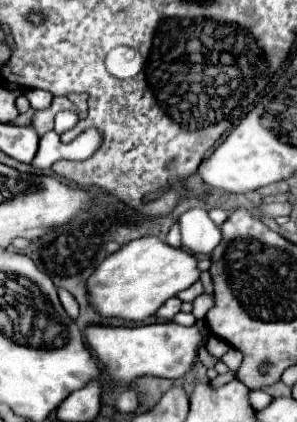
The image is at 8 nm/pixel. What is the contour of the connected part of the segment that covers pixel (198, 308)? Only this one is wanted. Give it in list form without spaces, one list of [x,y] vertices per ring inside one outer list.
[[[201,294],[201,296],[197,296],[197,298],[193,300],[193,316],[195,316],[197,320],[201,320],[201,318],[207,314],[207,310],[213,308],[213,302],[215,302],[213,294]]]

